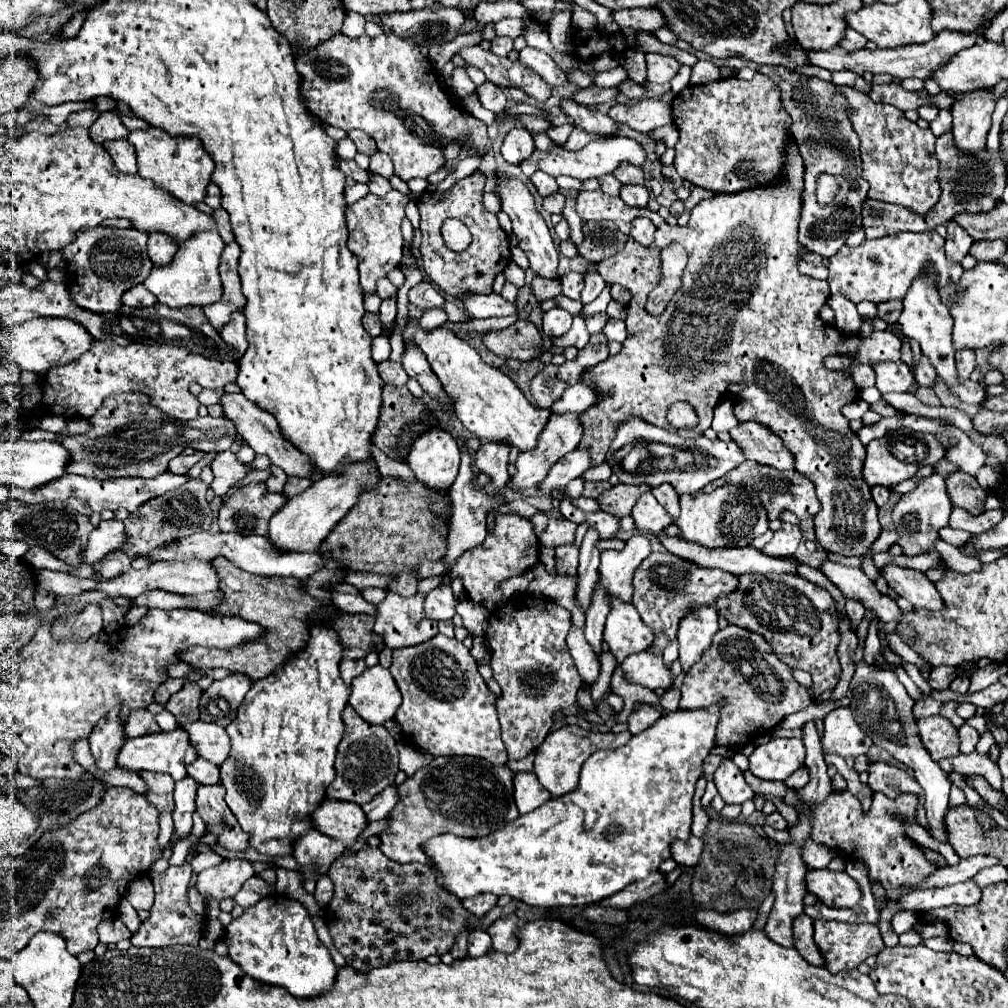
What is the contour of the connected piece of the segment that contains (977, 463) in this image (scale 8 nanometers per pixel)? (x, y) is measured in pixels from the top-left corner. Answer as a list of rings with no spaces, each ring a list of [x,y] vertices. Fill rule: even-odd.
[[[947,427],[945,433],[941,433],[937,439],[947,445],[947,437],[955,437],[957,439],[957,445],[955,447],[947,447],[947,459],[951,463],[955,463],[957,469],[969,473],[969,475],[975,475],[979,471],[979,467],[985,465],[985,459],[987,455],[981,451],[979,445],[975,445],[963,431],[959,431],[957,427]]]

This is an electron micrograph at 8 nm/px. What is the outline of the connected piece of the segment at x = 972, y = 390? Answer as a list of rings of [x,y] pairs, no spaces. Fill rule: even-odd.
[[[923,271],[915,283],[907,289],[907,295],[903,297],[903,313],[899,317],[901,333],[909,339],[915,339],[921,345],[923,355],[931,361],[931,365],[937,369],[937,375],[941,375],[947,383],[951,393],[955,393],[963,403],[973,403],[979,405],[987,395],[985,387],[979,381],[967,379],[965,383],[957,381],[957,371],[955,371],[955,359],[953,359],[953,345],[951,345],[951,331],[953,331],[953,319],[949,315],[949,309],[941,303],[939,291],[935,291],[935,275],[931,271]]]

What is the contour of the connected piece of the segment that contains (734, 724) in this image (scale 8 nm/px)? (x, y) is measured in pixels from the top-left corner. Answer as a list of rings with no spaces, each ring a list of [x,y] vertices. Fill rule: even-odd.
[[[727,625],[725,629],[717,631],[711,647],[703,653],[703,659],[699,659],[699,663],[685,673],[679,707],[699,709],[721,699],[725,699],[727,705],[721,709],[717,745],[727,747],[755,743],[767,731],[777,727],[787,715],[797,713],[813,703],[813,697],[793,679],[791,667],[777,659],[769,643],[761,635],[735,625]]]

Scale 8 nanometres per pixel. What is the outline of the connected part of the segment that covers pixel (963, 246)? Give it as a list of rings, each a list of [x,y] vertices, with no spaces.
[[[955,221],[947,223],[947,241],[945,241],[945,255],[951,261],[961,261],[969,247],[971,247],[971,237],[963,231],[963,227],[959,227]]]

